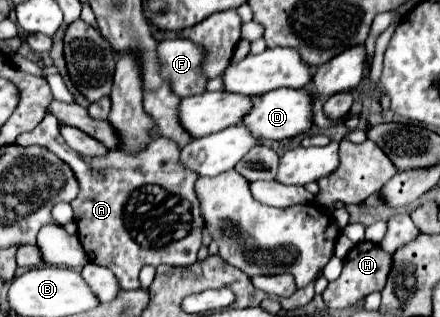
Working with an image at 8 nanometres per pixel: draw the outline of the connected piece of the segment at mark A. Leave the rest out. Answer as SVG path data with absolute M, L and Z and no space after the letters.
M47 114L35 130L21 134L17 144L45 146L71 166L81 184L79 196L71 202L77 236L89 260L113 270L121 289L141 288L139 270L145 264L189 266L197 260L197 250L203 240L201 202L197 202L193 190L197 176L177 162L179 148L175 142L157 138L141 154L109 152L101 158L87 158L65 144L57 128L57 118Z

